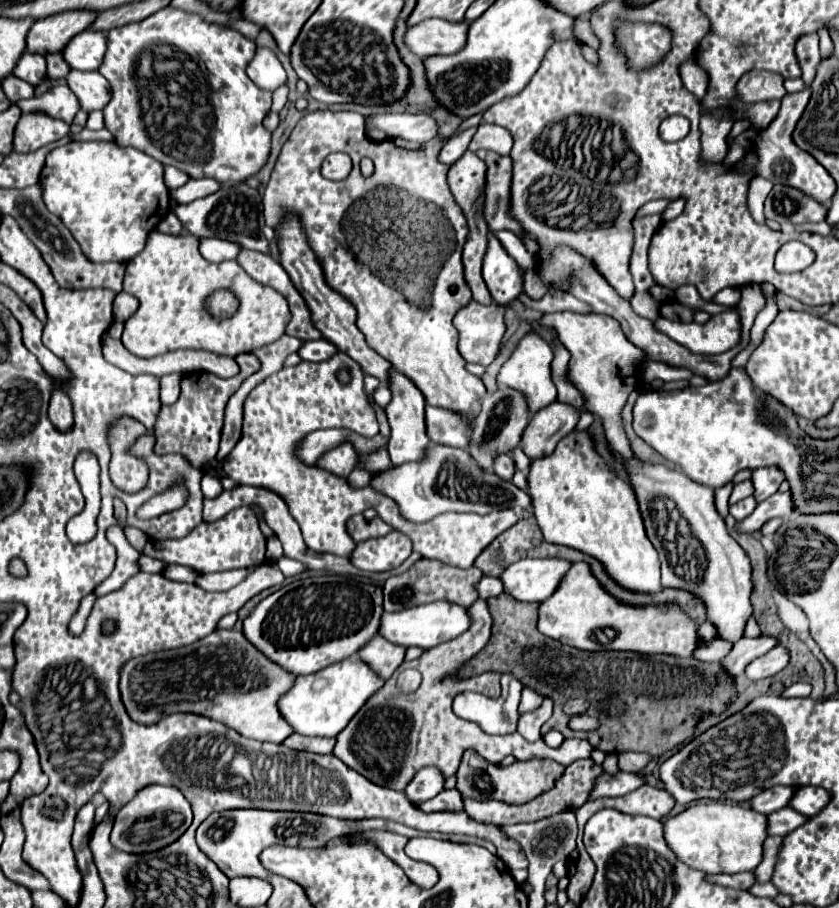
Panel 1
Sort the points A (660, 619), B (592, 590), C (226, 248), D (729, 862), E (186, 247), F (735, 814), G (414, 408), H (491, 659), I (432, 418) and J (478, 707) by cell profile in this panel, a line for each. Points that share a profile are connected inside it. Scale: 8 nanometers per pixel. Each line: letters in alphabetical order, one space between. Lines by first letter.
A B
C
D F
E
G
H
I
J

